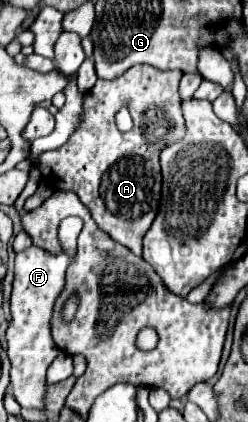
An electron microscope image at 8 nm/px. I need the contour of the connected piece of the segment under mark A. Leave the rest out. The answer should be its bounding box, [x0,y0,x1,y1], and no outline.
[40,65,184,255]

